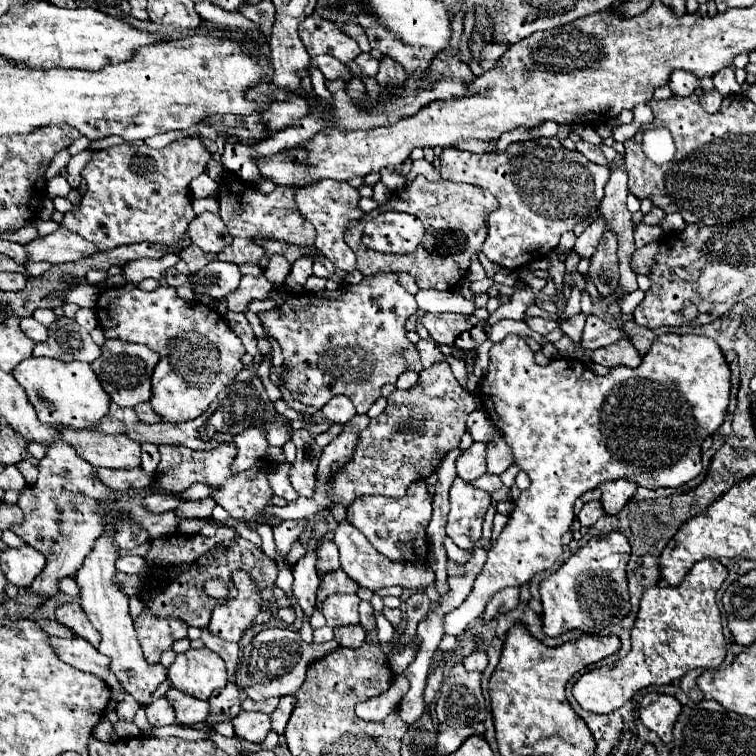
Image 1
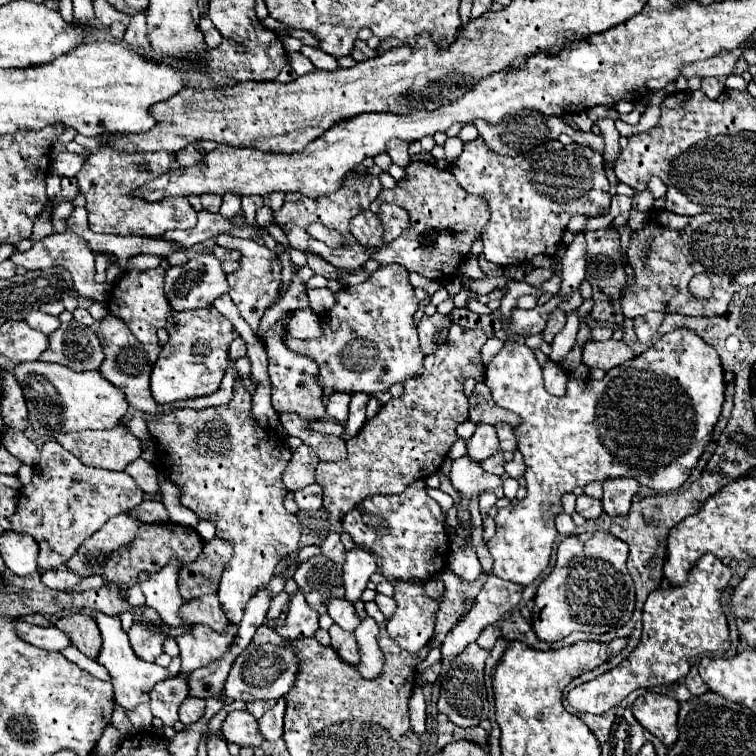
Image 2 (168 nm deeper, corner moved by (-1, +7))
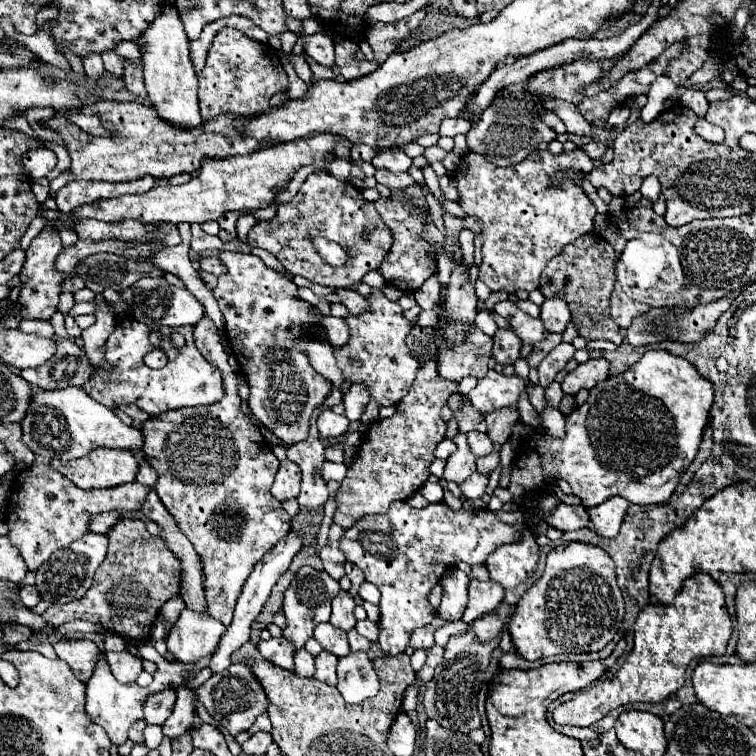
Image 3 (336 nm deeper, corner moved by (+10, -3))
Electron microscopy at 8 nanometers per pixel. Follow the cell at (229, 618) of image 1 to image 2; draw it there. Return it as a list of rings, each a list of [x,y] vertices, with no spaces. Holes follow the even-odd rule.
[[[242,378],[234,380],[234,396],[230,404],[210,406],[204,410],[172,410],[168,414],[154,416],[146,414],[146,424],[152,438],[158,442],[164,458],[168,478],[180,488],[180,504],[196,512],[200,520],[210,520],[216,526],[216,536],[232,544],[234,554],[224,566],[222,580],[218,586],[218,598],[222,604],[228,622],[238,624],[242,620],[246,602],[254,596],[256,588],[268,584],[274,574],[276,564],[286,556],[298,550],[300,540],[300,522],[296,514],[284,508],[286,488],[282,484],[282,472],[286,470],[292,452],[288,450],[284,438],[274,436],[276,430],[262,428],[252,416],[252,394],[244,388]]]

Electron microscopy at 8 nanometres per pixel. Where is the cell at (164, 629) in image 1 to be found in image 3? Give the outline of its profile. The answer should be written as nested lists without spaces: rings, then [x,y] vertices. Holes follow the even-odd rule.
[[[121,650],[121,652],[107,652],[105,654],[107,660],[109,660],[109,666],[115,674],[115,678],[119,682],[135,682],[137,676],[141,674],[143,666],[141,666],[141,658],[133,656],[131,652],[127,650]]]

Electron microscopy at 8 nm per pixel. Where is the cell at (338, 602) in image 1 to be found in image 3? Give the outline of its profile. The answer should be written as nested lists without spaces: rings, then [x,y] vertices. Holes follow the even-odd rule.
[[[331,622],[319,624],[319,626],[315,628],[315,634],[313,634],[313,636],[321,642],[321,646],[323,646],[325,650],[331,650],[331,652],[333,652],[335,656],[339,656],[339,658],[351,652],[349,642],[347,642],[347,634],[345,634],[343,630],[337,630]]]

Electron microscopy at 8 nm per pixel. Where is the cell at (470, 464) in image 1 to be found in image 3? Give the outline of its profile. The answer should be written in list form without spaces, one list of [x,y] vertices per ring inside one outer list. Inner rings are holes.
[[[469,432],[467,434],[467,442],[471,446],[471,452],[479,458],[479,456],[487,456],[493,452],[493,442],[489,440],[487,434],[481,432]]]

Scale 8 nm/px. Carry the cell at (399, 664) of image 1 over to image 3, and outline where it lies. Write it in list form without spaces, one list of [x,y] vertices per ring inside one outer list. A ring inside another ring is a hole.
[[[395,500],[389,512],[367,514],[347,528],[339,546],[345,558],[363,570],[365,580],[379,588],[381,620],[377,642],[387,656],[397,656],[407,650],[413,630],[429,626],[435,618],[437,612],[427,596],[449,566],[457,560],[483,564],[497,546],[517,538],[515,526],[503,524],[491,510],[453,512],[445,502],[417,510],[405,500]]]

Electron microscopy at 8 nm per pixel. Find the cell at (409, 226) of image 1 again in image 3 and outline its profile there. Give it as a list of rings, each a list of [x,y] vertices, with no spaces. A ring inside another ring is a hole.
[[[313,172],[303,182],[301,190],[291,202],[279,204],[275,218],[269,222],[259,222],[251,228],[247,236],[247,244],[251,248],[263,248],[277,256],[277,260],[295,276],[301,274],[307,280],[331,286],[331,288],[351,288],[361,282],[361,278],[369,270],[377,270],[385,254],[389,252],[393,238],[391,232],[381,219],[373,202],[365,202],[361,192],[351,182],[341,182],[331,174]],[[365,233],[369,238],[365,240]],[[312,237],[322,237],[337,242],[351,256],[343,266],[333,268],[321,260],[318,252],[311,244]]]

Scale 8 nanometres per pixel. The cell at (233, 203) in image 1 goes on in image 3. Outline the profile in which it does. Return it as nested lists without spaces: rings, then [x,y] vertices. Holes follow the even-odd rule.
[[[205,256],[205,258],[201,258],[201,270],[203,270],[203,272],[211,272],[211,274],[215,274],[215,276],[225,274],[223,262],[221,262],[217,256]]]

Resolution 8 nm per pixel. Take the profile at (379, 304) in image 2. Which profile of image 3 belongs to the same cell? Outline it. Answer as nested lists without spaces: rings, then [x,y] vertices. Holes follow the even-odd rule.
[[[373,288],[365,300],[369,302],[369,310],[357,316],[349,314],[345,318],[349,326],[349,342],[345,346],[333,348],[335,360],[345,382],[365,384],[371,400],[375,400],[379,406],[395,406],[409,392],[419,368],[419,362],[409,354],[407,348],[407,336],[413,328],[413,322],[403,316],[403,310],[397,302],[391,302],[383,294],[383,288]]]

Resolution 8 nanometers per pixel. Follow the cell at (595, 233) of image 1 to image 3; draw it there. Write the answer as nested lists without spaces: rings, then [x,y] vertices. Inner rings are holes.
[[[555,294],[553,298],[547,298],[541,304],[541,316],[539,316],[545,324],[545,328],[549,332],[563,332],[567,322],[571,320],[569,314],[569,306],[567,302],[561,298],[561,294]]]

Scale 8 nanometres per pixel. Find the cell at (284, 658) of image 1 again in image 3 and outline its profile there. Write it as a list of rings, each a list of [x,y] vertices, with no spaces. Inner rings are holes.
[[[245,662],[231,664],[229,670],[225,670],[223,674],[213,674],[203,686],[197,688],[197,696],[199,696],[199,702],[207,708],[207,712],[217,716],[217,720],[221,720],[225,724],[225,728],[229,730],[231,736],[247,730],[255,722],[255,718],[259,714],[263,714],[269,706],[269,698],[263,690],[261,682],[253,674],[251,666],[247,666]]]

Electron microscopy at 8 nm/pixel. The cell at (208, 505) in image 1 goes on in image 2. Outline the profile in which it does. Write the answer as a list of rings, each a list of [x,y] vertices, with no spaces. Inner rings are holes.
[[[144,500],[136,508],[132,508],[128,514],[136,516],[136,520],[154,524],[154,522],[168,522],[168,512],[160,500]]]

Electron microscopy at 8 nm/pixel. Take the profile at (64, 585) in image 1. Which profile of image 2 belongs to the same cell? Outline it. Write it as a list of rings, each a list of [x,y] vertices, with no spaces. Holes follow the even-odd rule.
[[[48,570],[48,572],[42,572],[40,580],[42,580],[44,586],[48,586],[52,590],[68,590],[68,588],[76,586],[82,578],[76,576],[76,574],[72,574],[72,572],[68,572],[68,570],[62,570],[62,572]]]

